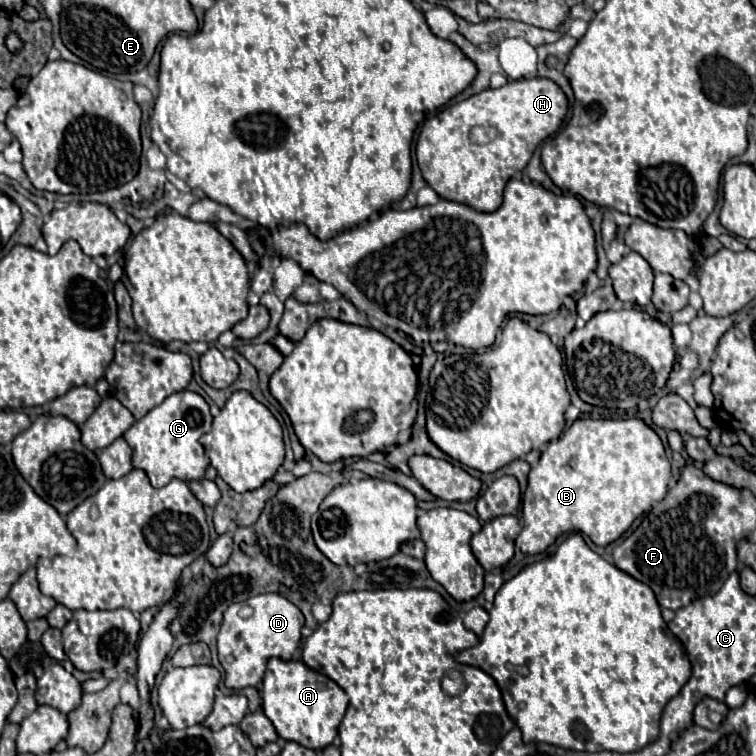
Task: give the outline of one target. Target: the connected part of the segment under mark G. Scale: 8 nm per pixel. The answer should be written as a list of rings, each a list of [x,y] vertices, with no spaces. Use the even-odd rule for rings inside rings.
[[[180,390],[170,394],[160,406],[156,406],[144,418],[134,422],[132,428],[124,432],[124,440],[132,448],[132,466],[142,468],[154,488],[162,488],[174,478],[184,482],[204,478],[210,460],[204,454],[200,438],[210,432],[210,428],[212,414],[206,400],[196,392]]]

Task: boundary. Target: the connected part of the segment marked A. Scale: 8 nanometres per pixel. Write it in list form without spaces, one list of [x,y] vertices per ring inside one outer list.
[[[270,658],[260,696],[262,710],[276,726],[278,736],[312,750],[324,750],[332,744],[348,708],[348,694],[328,676],[310,670],[302,660]]]

